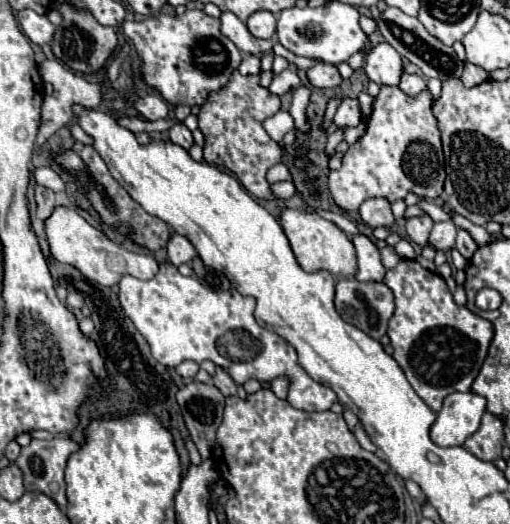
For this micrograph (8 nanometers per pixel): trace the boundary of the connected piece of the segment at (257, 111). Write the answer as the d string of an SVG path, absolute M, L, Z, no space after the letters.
M237 71L229 79L229 85L221 89L221 93L209 93L209 101L205 101L199 111L199 129L205 135L205 161L233 171L241 185L251 195L261 199L273 199L269 183L265 181L265 173L269 167L281 161L281 149L265 133L261 121L277 113L279 105L279 97L269 93L269 89L263 89L259 85L259 77L241 77Z

